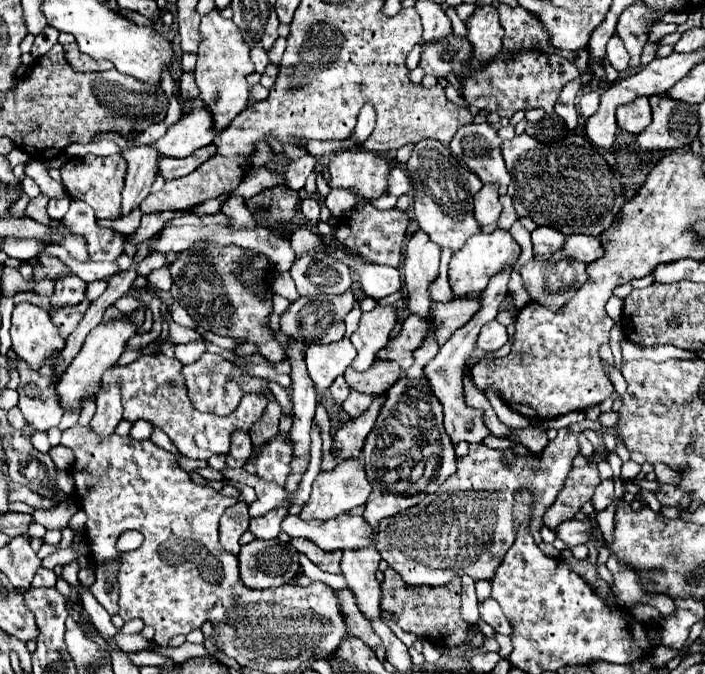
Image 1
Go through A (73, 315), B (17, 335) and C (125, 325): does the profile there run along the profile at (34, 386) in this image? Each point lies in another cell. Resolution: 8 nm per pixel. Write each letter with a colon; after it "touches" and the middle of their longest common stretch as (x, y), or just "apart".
A: apart
B: touches (31, 366)
C: touches (59, 396)

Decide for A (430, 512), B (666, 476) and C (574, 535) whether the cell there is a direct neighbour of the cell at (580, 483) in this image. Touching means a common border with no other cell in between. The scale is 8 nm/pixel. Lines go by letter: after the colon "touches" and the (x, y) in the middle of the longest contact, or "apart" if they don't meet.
A: touches (556, 496)
B: apart
C: touches (562, 521)

